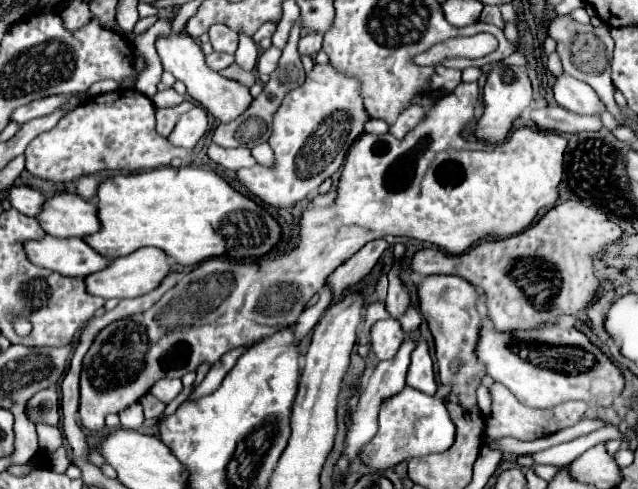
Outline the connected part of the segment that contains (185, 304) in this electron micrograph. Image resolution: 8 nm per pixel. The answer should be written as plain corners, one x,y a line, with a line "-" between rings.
460,83
452,93
440,98
427,111
426,119
418,127
414,127
402,141
394,139
390,133
360,135
360,139
348,151
336,203
328,209
304,211
300,243
294,251
280,255
274,261
260,259
258,269
256,263
232,261
224,257
208,259
182,275
182,279
146,313
132,315
104,327
104,331
100,331
100,335
88,349
88,355
84,357
80,377
82,425
90,431
102,431
106,415
118,413
128,405
140,401
140,397
144,397
158,379
182,377
184,371
196,371
200,363
212,365
220,361
224,353
238,347
248,349
252,343
276,333
278,327
296,323
308,299
320,291
328,275
372,239
402,235
434,243
444,251
456,255
466,251
476,241
510,237
530,227
540,209
550,209
558,201
566,139
560,133
520,127
514,129
500,145
466,141
460,133
474,119
474,99
478,99
478,83

